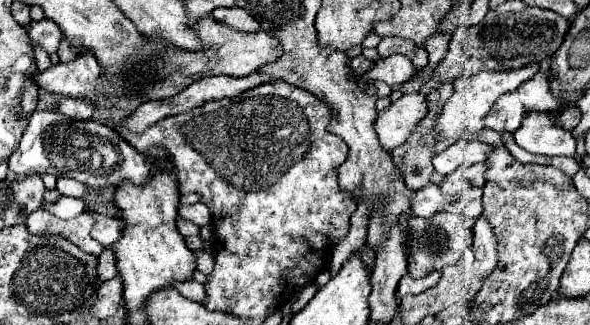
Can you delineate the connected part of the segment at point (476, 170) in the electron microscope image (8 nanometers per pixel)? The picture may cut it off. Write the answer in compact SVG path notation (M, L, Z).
M480 162L480 164L470 166L470 184L472 186L482 186L484 180L486 180L484 174L486 174L486 162Z

